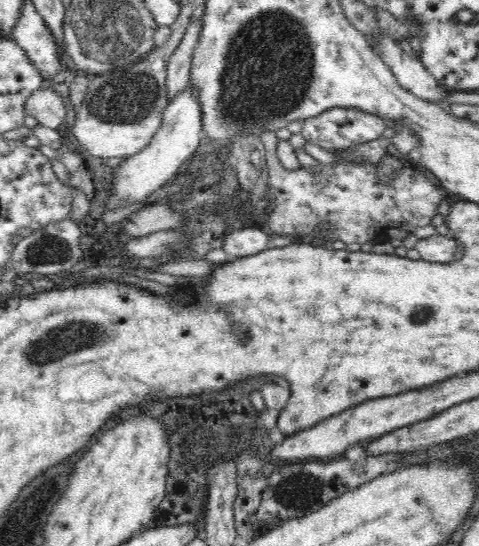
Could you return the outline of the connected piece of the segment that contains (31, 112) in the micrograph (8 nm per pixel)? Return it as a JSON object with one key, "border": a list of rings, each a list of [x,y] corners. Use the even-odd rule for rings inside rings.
{"border":[[[53,88],[36,89],[25,103],[26,115],[33,116],[39,125],[55,130],[63,129],[66,118],[63,97],[59,97]]]}

